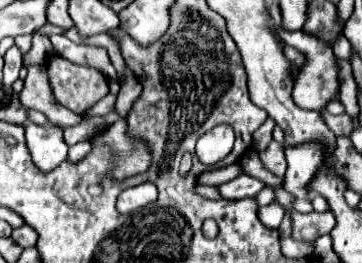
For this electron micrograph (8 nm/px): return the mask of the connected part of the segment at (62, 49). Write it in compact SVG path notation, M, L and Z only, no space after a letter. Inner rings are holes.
M52 36L52 46L54 52L74 64L90 64L98 68L108 80L116 80L116 68L112 66L108 52L100 46L84 46L84 44L74 44L66 36Z

